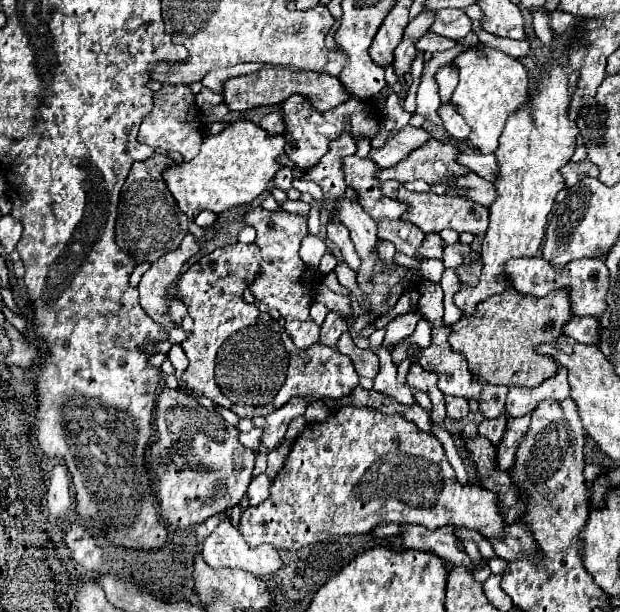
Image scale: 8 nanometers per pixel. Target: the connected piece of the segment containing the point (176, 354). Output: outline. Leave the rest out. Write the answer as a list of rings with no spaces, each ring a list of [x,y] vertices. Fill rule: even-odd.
[[[174,344],[172,346],[170,351],[168,352],[168,358],[174,366],[175,376],[178,380],[180,390],[184,390],[184,392],[190,394],[190,392],[186,390],[186,384],[184,384],[184,382],[182,382],[181,379],[181,374],[184,371],[184,369],[186,369],[186,366],[189,363],[189,361],[180,344]]]

